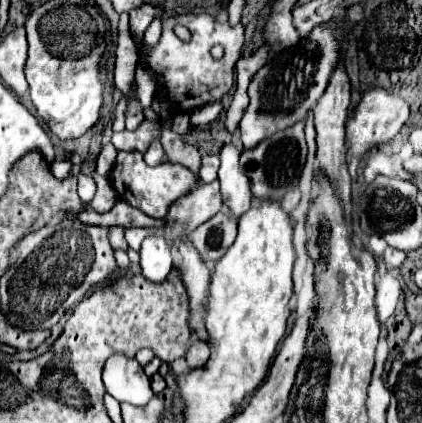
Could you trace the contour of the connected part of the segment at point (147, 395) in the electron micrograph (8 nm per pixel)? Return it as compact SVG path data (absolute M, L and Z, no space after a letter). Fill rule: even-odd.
M114 355L104 365L102 373L106 391L118 403L132 403L144 407L152 397L150 379L146 377L142 365L136 359L126 359L124 355Z

